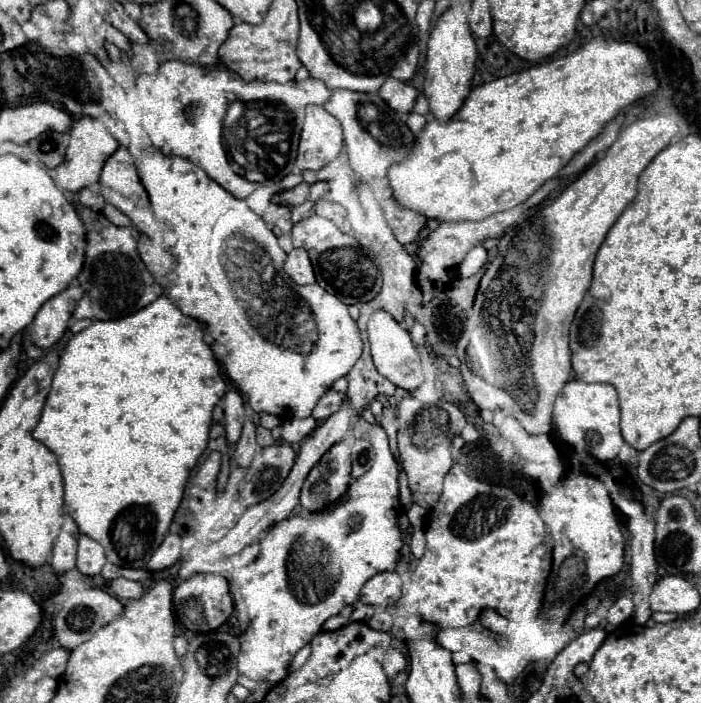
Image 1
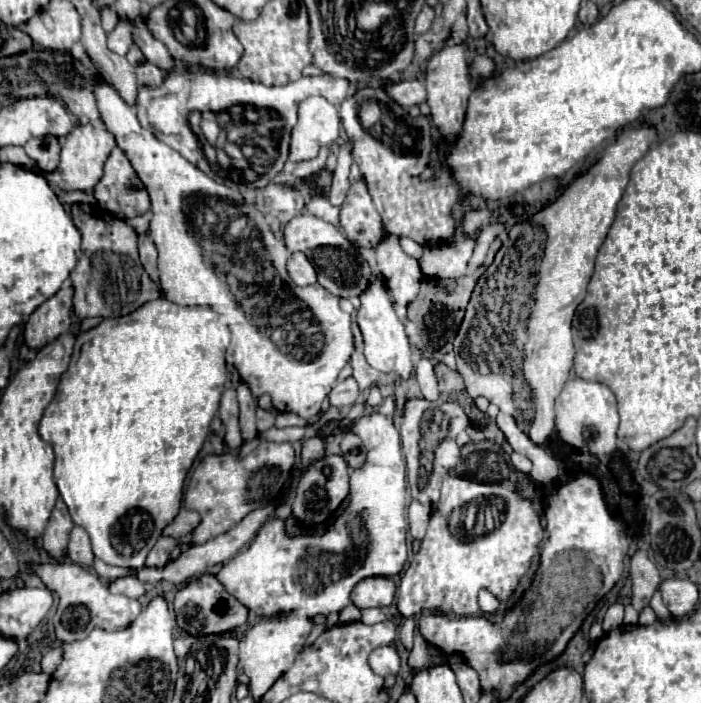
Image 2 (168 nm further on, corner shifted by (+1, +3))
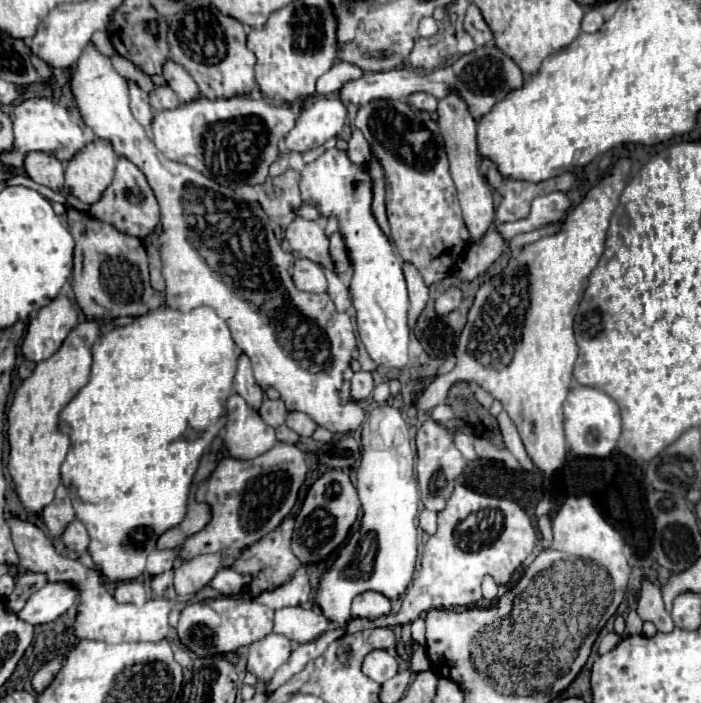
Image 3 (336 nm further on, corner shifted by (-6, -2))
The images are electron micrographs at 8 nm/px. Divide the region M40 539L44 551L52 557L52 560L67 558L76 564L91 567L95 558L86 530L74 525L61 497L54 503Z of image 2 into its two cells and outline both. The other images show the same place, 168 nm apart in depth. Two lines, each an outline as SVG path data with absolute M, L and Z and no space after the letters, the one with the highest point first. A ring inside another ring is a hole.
M59 497L54 503L50 518L46 521L40 537L44 551L52 557L52 560L66 558L66 546L73 526L75 525L69 510Z
M73 526L70 529L68 544L66 546L66 558L76 564L91 567L94 553L92 553L89 536L81 526Z

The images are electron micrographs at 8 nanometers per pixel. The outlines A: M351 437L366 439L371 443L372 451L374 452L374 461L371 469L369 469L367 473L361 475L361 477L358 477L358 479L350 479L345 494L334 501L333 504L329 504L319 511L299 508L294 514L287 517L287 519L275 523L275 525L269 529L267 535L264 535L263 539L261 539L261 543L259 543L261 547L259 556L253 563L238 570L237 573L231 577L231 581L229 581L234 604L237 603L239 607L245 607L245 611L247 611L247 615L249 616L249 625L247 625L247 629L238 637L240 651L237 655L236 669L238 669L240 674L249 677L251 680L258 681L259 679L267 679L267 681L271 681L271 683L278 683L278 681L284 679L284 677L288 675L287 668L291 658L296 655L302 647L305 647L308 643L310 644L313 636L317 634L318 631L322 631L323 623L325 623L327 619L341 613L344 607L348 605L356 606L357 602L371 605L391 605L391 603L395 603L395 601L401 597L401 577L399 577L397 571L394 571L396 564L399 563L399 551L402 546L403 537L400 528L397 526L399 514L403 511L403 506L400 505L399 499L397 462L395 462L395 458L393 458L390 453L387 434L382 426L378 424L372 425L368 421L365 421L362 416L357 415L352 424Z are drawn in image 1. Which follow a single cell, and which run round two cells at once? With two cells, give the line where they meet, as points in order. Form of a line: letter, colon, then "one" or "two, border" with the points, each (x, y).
A: two, border (393, 570), (380, 570), (373, 574), (362, 585), (357, 596), (358, 601)

